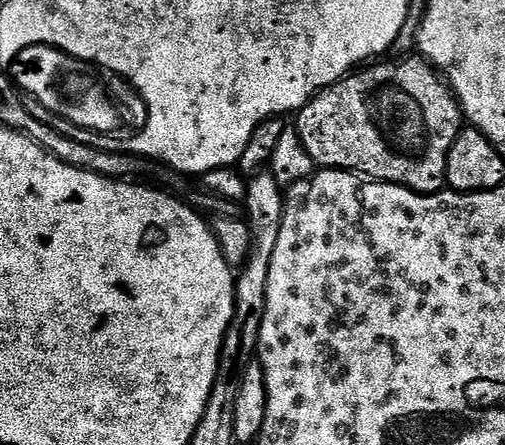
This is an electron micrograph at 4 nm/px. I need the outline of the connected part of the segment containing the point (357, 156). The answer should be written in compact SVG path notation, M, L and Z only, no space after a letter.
M406 56L398 65L377 64L381 63L370 64L328 85L299 110L295 128L307 155L311 155L317 167L344 169L371 181L402 185L412 193L442 192L447 185L447 155L451 143L455 143L463 128L463 114L453 90L443 80L442 74L420 56Z

